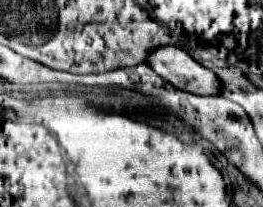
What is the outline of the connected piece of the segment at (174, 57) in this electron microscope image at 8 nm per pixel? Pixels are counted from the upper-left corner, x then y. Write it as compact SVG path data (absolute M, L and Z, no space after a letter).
M177 46L157 48L149 56L149 66L179 90L187 90L197 96L223 94L223 84L219 82L217 74L205 66L199 66L199 62Z

